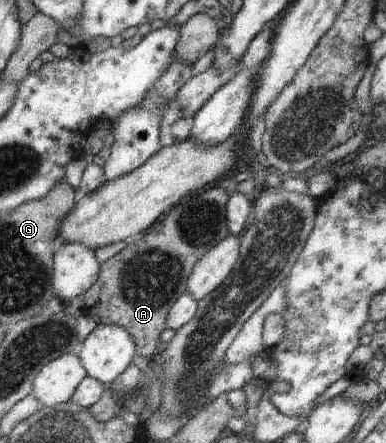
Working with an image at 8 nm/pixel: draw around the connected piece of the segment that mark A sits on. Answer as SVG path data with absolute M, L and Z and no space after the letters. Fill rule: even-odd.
M214 183L211 187L213 189L207 187L203 191L193 192L193 195L189 194L189 197L181 198L168 213L152 223L145 232L128 238L124 250L100 264L97 281L80 295L85 305L83 309L85 316L92 317L101 326L115 324L128 330L136 345L136 355L149 360L154 356L159 336L166 329L167 314L177 299L186 292L187 280L194 265L230 234L225 215L225 206L230 197L223 184Z

